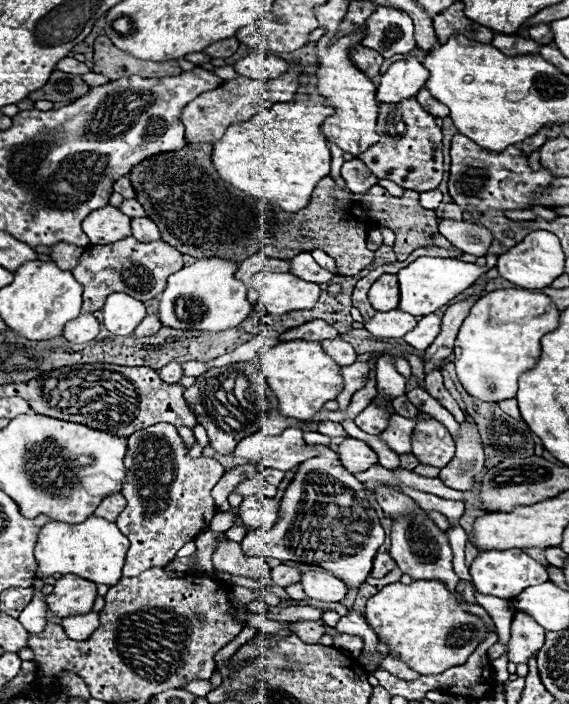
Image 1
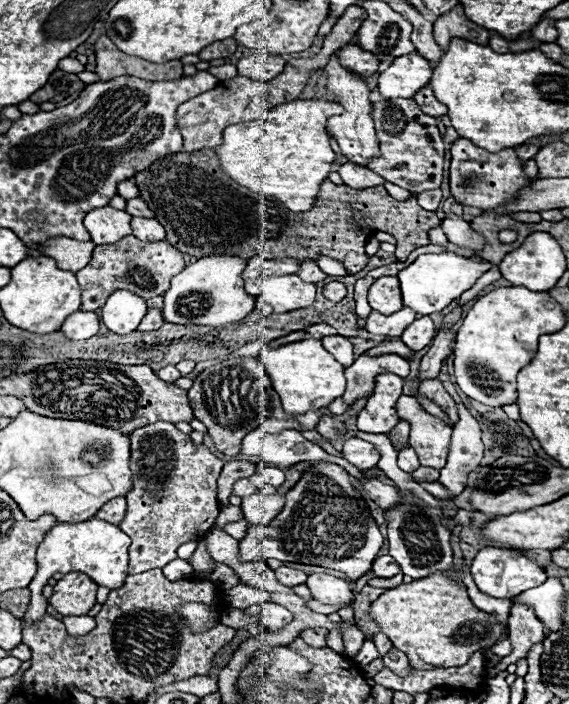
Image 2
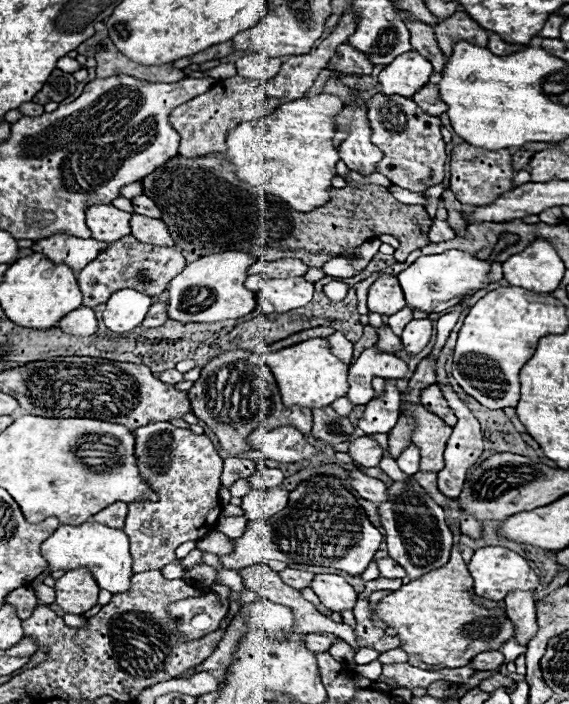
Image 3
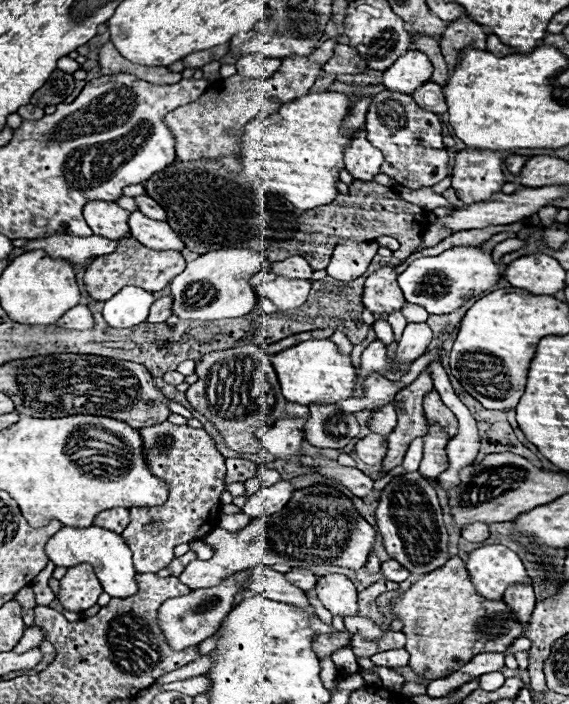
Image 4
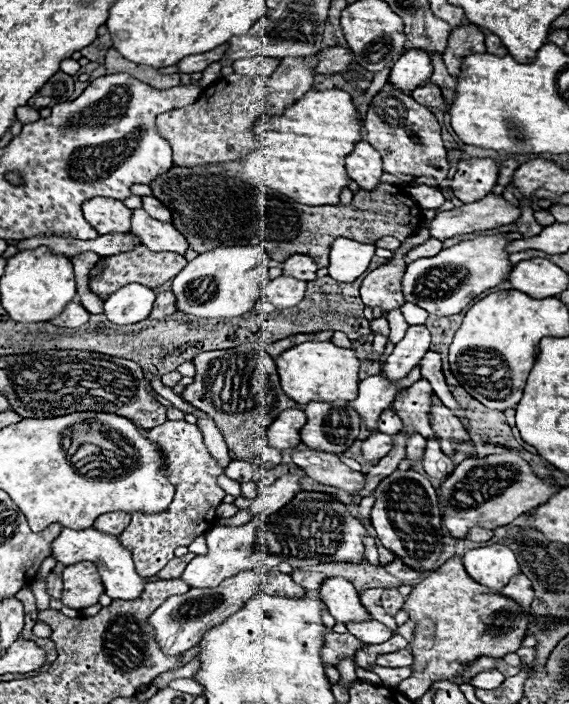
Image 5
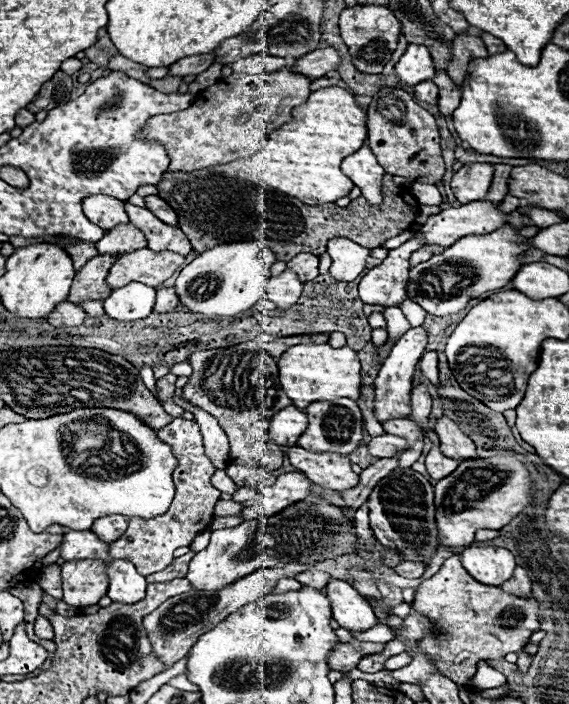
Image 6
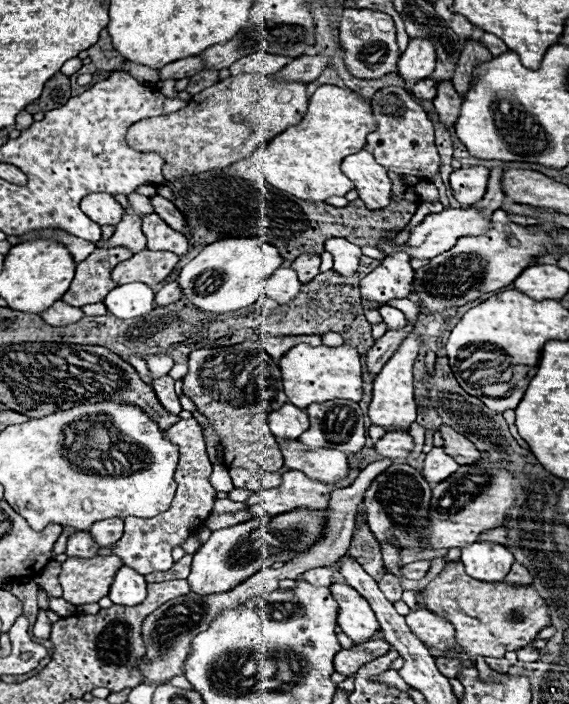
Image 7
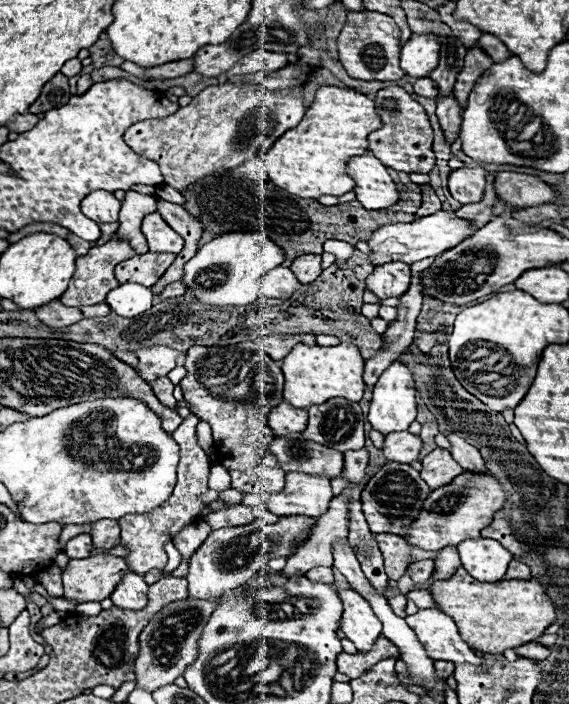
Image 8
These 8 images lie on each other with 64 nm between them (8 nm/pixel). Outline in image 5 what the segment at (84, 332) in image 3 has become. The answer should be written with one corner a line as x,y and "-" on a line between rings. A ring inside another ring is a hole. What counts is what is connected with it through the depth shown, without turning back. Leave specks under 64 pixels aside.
72,302
64,308
64,312
60,316
56,316
52,320
52,324
62,326
62,328
82,328
88,322
88,318
90,318
90,312
84,306
80,306
78,302

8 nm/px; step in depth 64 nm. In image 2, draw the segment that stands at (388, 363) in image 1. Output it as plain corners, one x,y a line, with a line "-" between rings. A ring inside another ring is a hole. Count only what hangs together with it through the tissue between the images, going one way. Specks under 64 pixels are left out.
382,372
376,376
374,394
368,398
368,404
356,418
356,426
362,432
390,432
396,422
396,400
402,394
404,380
390,372

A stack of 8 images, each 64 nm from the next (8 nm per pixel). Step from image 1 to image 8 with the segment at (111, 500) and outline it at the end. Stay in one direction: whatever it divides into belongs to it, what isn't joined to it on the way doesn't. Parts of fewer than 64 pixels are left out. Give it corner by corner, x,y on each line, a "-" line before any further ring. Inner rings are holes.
98,520
90,530
94,548
116,548
120,544
120,524
118,520

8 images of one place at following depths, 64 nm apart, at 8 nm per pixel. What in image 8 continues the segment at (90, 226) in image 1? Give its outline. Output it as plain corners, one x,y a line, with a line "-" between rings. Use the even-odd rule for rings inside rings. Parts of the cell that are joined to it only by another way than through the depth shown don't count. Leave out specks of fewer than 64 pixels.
96,190
90,192
84,200
82,200
82,212
98,222
118,222
118,212
120,212
120,200
114,198
114,194
104,192
104,190

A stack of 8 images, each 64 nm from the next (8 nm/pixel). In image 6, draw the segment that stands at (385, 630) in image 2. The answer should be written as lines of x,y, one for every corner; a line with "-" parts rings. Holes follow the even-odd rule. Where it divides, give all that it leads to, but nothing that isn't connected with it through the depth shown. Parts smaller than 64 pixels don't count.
458,554
448,558
432,578
416,588
410,606
416,614
426,616
438,630
418,640
418,648
432,660
442,676
458,686
464,686
476,674
480,660
496,660
510,652
520,652
532,632
538,630
538,604
534,598
518,598
502,592
498,586
478,584
462,568

